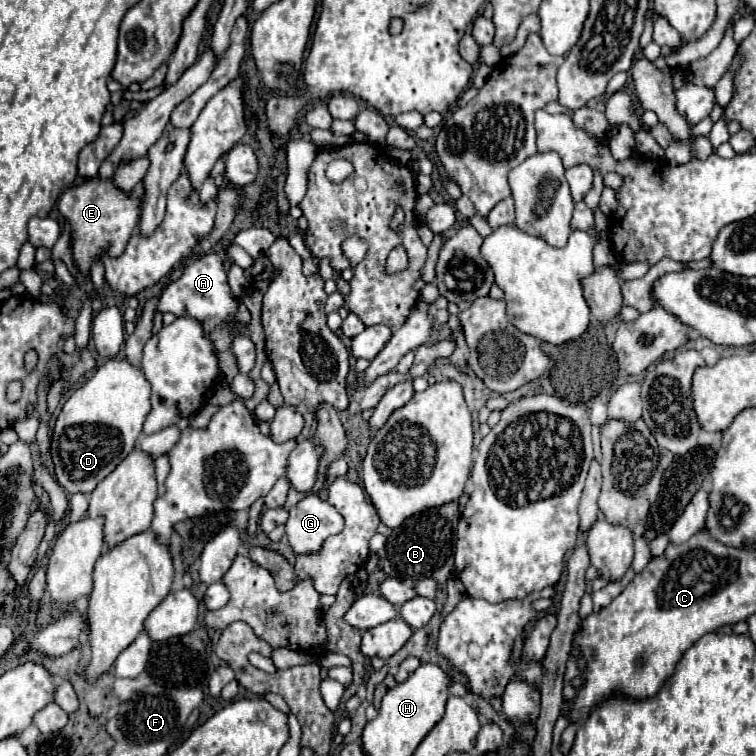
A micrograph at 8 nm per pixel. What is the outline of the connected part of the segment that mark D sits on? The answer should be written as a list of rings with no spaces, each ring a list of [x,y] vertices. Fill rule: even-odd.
[[[108,358],[100,368],[96,368],[92,378],[88,378],[78,390],[68,396],[54,422],[52,460],[58,484],[68,494],[92,492],[98,482],[104,480],[134,450],[134,444],[146,422],[146,414],[150,414],[150,382],[146,382],[142,370],[126,362],[126,358]]]

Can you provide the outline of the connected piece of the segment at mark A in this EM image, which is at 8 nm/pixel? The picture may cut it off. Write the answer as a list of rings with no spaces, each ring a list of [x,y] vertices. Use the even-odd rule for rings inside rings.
[[[222,248],[222,250],[212,250],[210,254],[186,266],[182,276],[178,280],[172,280],[164,288],[158,300],[158,312],[172,312],[174,316],[192,316],[204,324],[206,332],[212,332],[218,324],[222,324],[230,314],[236,312],[236,300],[230,292],[224,272],[224,262],[228,258],[230,258],[228,248]]]

